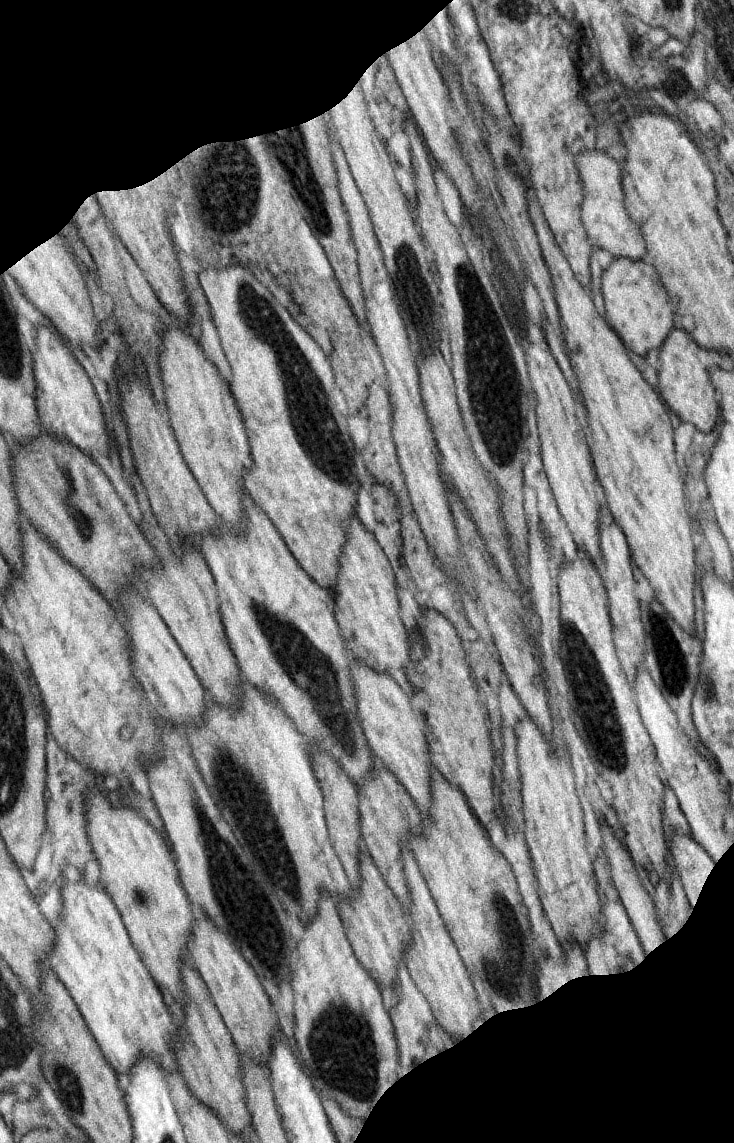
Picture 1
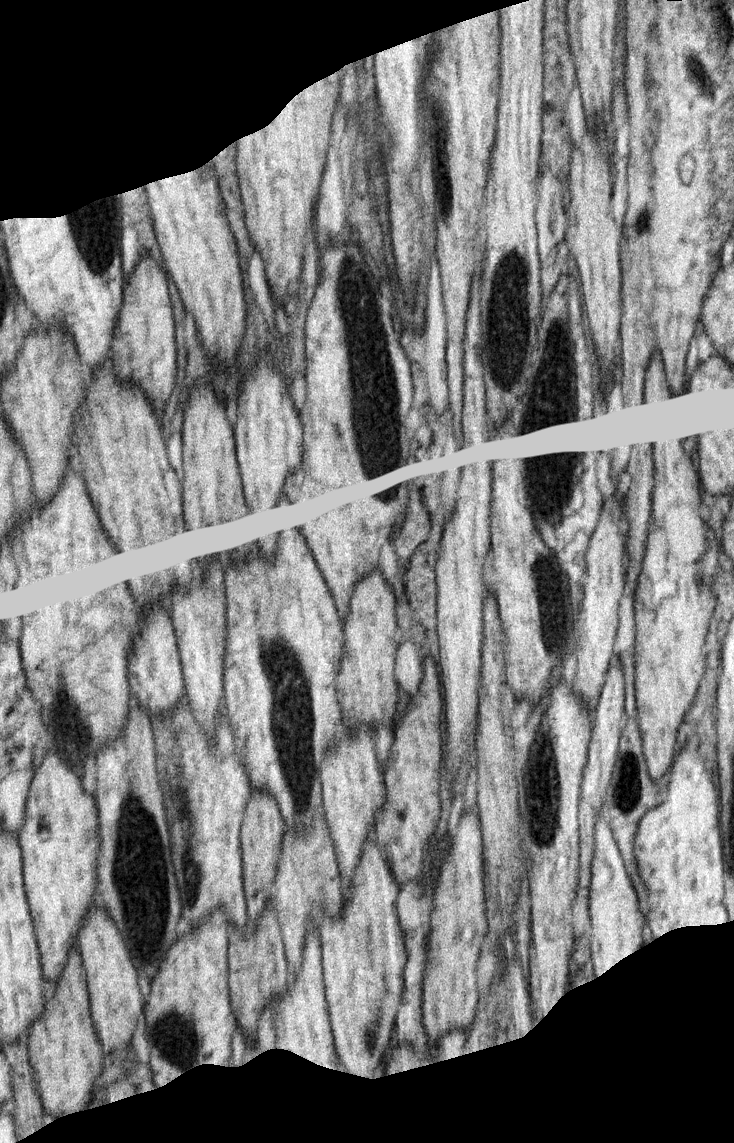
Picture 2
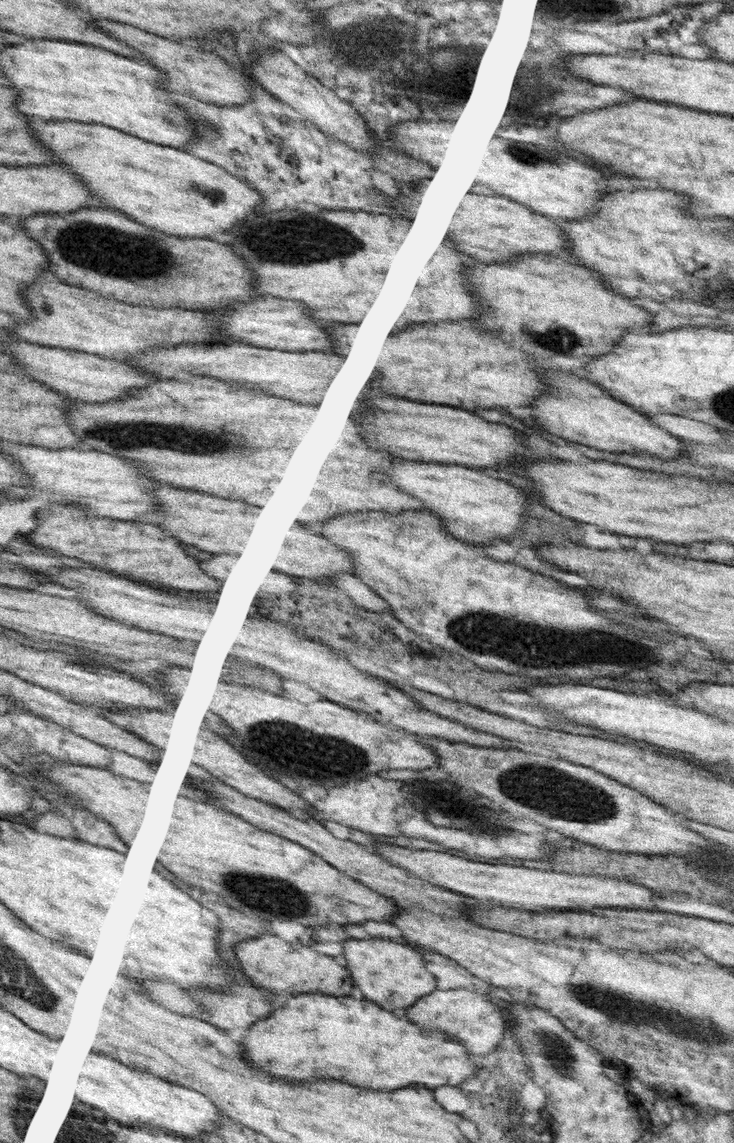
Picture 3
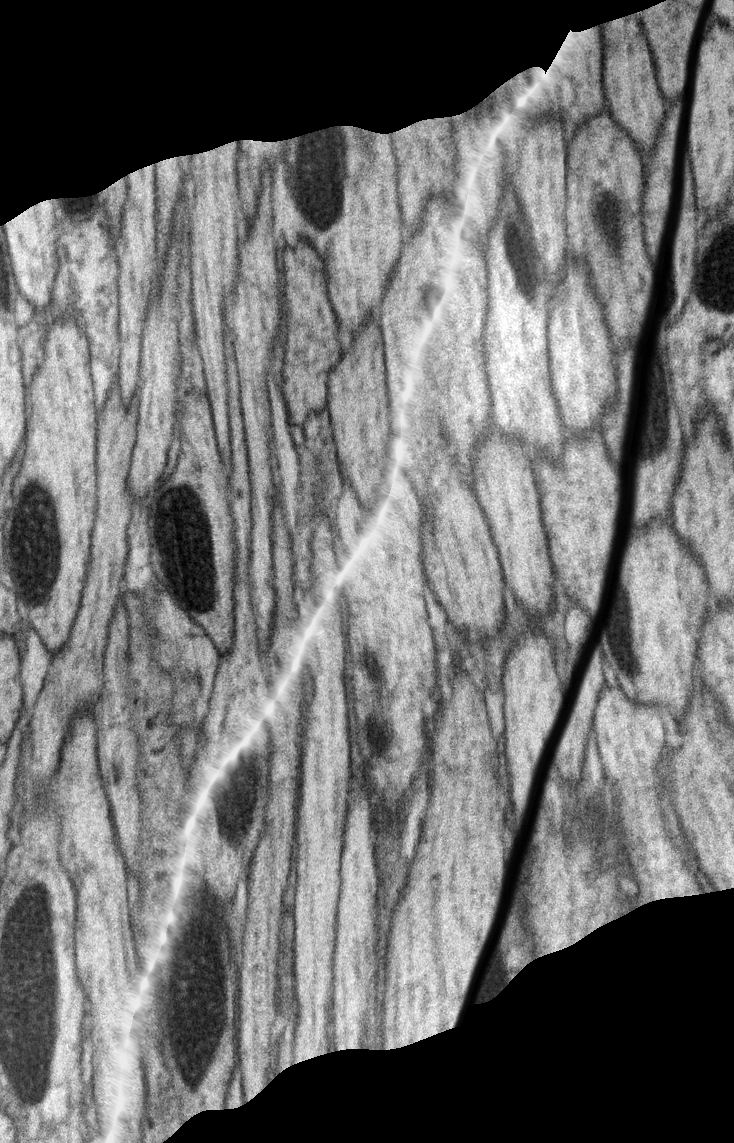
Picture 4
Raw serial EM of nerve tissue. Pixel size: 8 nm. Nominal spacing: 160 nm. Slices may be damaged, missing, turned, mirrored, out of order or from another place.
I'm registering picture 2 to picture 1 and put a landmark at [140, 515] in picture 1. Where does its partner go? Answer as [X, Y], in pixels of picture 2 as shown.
[170, 430]

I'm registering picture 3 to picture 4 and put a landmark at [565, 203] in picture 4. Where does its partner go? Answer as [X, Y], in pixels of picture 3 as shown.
[66, 286]

